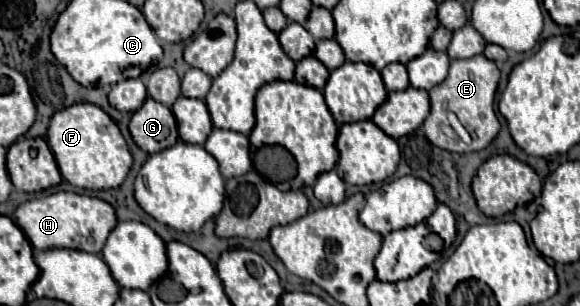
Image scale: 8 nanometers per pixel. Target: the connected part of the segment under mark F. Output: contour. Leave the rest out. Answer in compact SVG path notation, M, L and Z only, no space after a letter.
M76 103L56 113L48 127L48 145L56 157L62 177L82 189L104 191L116 189L124 183L132 167L132 153L108 113L92 103Z

